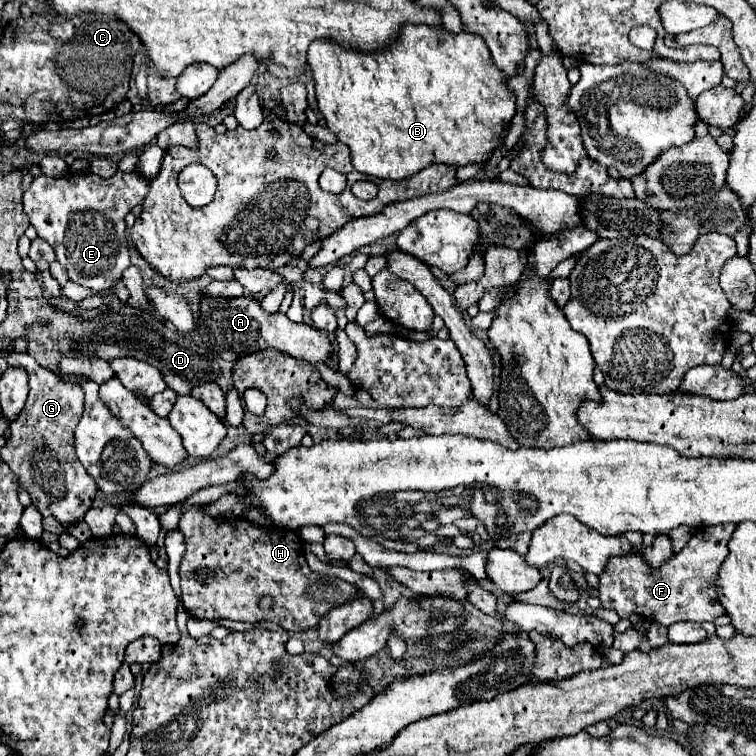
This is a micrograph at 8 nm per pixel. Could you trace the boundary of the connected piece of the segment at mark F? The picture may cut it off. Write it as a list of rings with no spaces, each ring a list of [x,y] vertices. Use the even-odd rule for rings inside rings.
[[[734,525],[698,529],[686,547],[660,569],[648,567],[636,549],[628,557],[612,557],[600,575],[598,599],[602,607],[616,611],[622,619],[636,613],[664,627],[670,627],[678,621],[714,621],[716,617],[724,615],[724,607],[720,605],[716,593],[716,577],[720,565],[728,557],[728,541],[734,529]]]

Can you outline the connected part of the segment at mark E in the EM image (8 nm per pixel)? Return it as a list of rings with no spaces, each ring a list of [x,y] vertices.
[[[118,169],[108,179],[102,179],[90,171],[88,173],[66,173],[64,177],[56,177],[56,179],[40,175],[32,181],[30,189],[24,193],[24,213],[30,217],[30,223],[38,231],[38,237],[42,237],[44,241],[52,245],[52,249],[56,251],[56,261],[66,267],[70,281],[88,287],[92,293],[112,289],[120,297],[120,301],[126,303],[130,293],[126,285],[122,283],[122,271],[130,267],[130,253],[128,253],[128,243],[124,237],[126,235],[124,217],[136,205],[144,203],[148,189],[150,189],[150,179],[146,179],[138,169],[132,169],[132,171]]]

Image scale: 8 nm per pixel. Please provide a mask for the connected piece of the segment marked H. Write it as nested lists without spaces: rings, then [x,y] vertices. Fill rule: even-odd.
[[[192,505],[180,517],[180,531],[186,539],[186,555],[180,563],[180,577],[182,577],[182,601],[190,617],[194,619],[232,619],[232,621],[274,621],[282,625],[282,629],[290,633],[308,631],[318,627],[318,621],[334,607],[344,605],[352,599],[362,597],[360,589],[352,587],[350,583],[342,581],[340,577],[330,577],[322,573],[310,571],[304,551],[302,539],[296,531],[280,529],[280,525],[254,525],[244,517],[238,519],[222,519],[204,513],[206,505]],[[272,597],[272,609],[260,609],[260,599]]]

